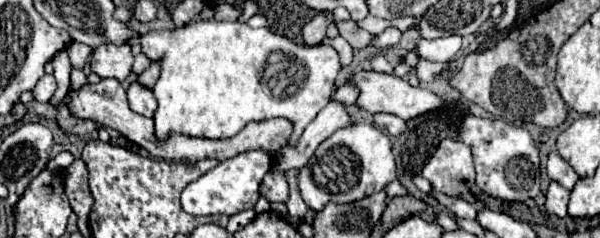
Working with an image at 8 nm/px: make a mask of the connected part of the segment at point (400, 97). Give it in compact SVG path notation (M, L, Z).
M359 71L347 83L351 83L353 87L359 89L359 97L357 97L355 105L369 113L393 113L393 115L409 121L409 119L415 119L427 111L433 111L433 109L439 109L445 105L445 101L441 97L437 97L435 93L431 93L423 87L411 87L407 81L403 81L395 75L387 75L387 73Z

